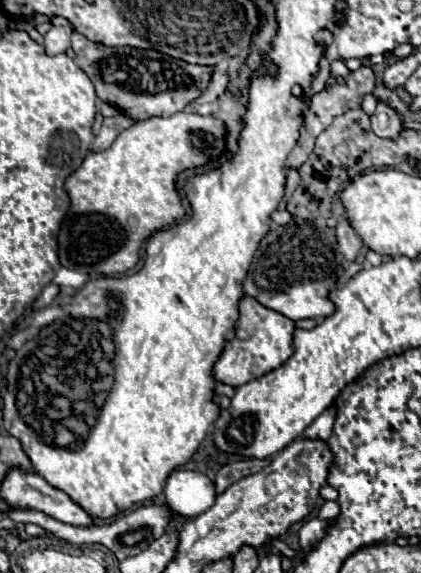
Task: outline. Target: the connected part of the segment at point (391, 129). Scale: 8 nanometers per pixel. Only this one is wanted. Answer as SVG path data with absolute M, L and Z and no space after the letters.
M381 100L377 104L375 114L371 116L371 126L373 126L373 132L381 138L397 138L403 128L401 116L397 114L397 110L393 110L391 106L387 106Z

